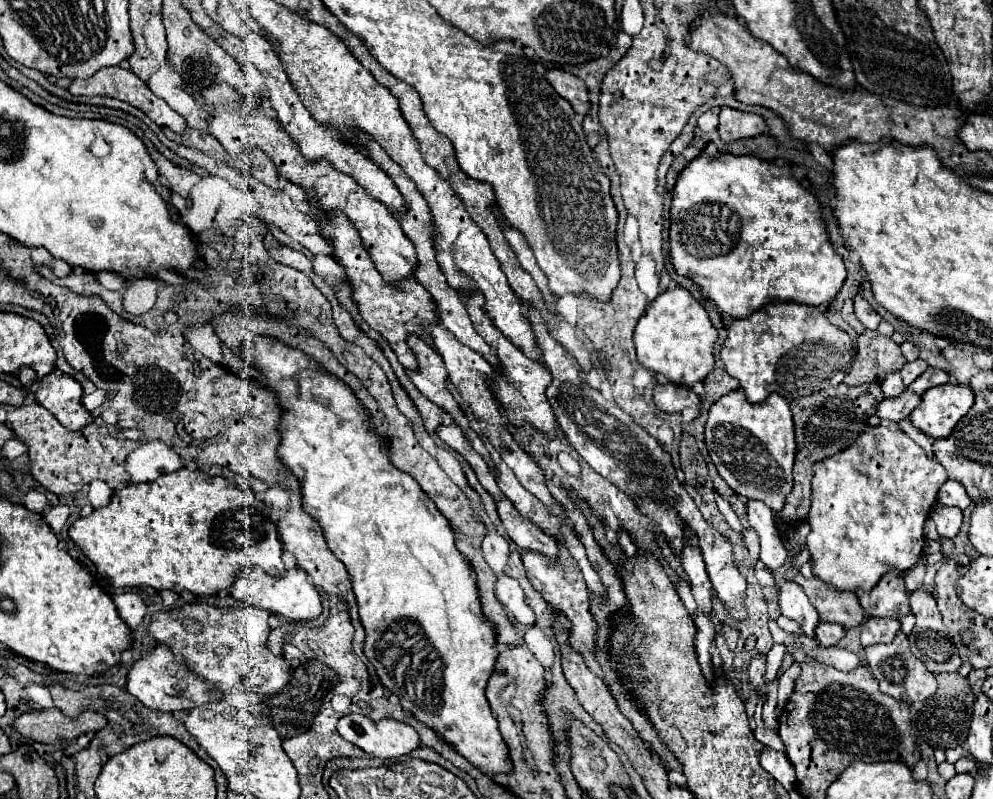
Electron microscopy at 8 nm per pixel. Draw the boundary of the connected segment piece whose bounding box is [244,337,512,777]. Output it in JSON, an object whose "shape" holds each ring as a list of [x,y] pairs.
{"shape":[[[254,337],[252,341],[248,341],[244,345],[244,357],[250,359],[256,369],[262,375],[262,385],[270,387],[276,395],[278,401],[284,409],[282,421],[280,421],[280,447],[278,447],[278,455],[280,459],[288,465],[288,469],[298,477],[300,485],[302,485],[302,505],[304,509],[320,523],[328,549],[344,563],[344,567],[350,573],[352,579],[352,589],[356,595],[356,603],[358,603],[358,613],[360,613],[360,621],[366,629],[366,641],[364,641],[364,655],[368,657],[368,661],[374,665],[378,681],[394,695],[400,697],[400,705],[404,711],[408,711],[410,715],[414,715],[420,723],[428,725],[430,729],[434,729],[448,745],[452,745],[464,759],[468,759],[476,769],[480,769],[482,773],[486,773],[488,777],[498,775],[498,773],[510,773],[512,771],[512,761],[508,755],[508,745],[500,735],[498,729],[498,721],[486,701],[486,685],[488,679],[494,671],[494,663],[498,657],[498,649],[496,649],[496,629],[492,623],[488,623],[488,619],[482,613],[480,607],[480,599],[478,599],[478,589],[476,589],[476,575],[470,569],[470,565],[466,563],[466,557],[456,549],[454,545],[454,533],[450,529],[448,519],[436,509],[436,505],[432,503],[430,497],[426,497],[426,493],[420,489],[420,485],[404,471],[396,469],[388,455],[382,451],[382,439],[374,433],[370,433],[370,425],[368,425],[368,413],[366,409],[362,409],[360,401],[354,397],[352,389],[348,389],[348,385],[340,383],[340,379],[332,377],[330,373],[326,373],[320,365],[316,365],[316,361],[312,361],[310,357],[306,357],[304,353],[300,353],[298,349],[292,349],[280,341],[274,341],[270,337]]]}

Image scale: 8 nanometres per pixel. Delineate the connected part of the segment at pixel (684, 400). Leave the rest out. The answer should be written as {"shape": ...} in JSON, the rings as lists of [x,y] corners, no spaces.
{"shape":[[[658,383],[654,387],[656,407],[664,413],[680,413],[686,407],[698,407],[700,397],[690,389],[676,383]]]}

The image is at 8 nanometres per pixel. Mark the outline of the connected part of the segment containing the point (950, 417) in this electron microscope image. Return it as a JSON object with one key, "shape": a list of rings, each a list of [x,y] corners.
{"shape":[[[942,385],[932,387],[922,395],[920,405],[910,413],[916,429],[932,439],[948,437],[956,423],[970,411],[974,393],[968,385]]]}

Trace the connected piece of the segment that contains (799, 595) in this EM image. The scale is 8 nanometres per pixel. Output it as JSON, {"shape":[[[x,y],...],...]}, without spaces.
{"shape":[[[786,581],[780,589],[780,611],[788,619],[796,619],[808,637],[814,637],[814,629],[820,621],[816,609],[810,605],[804,589],[796,581]]]}

